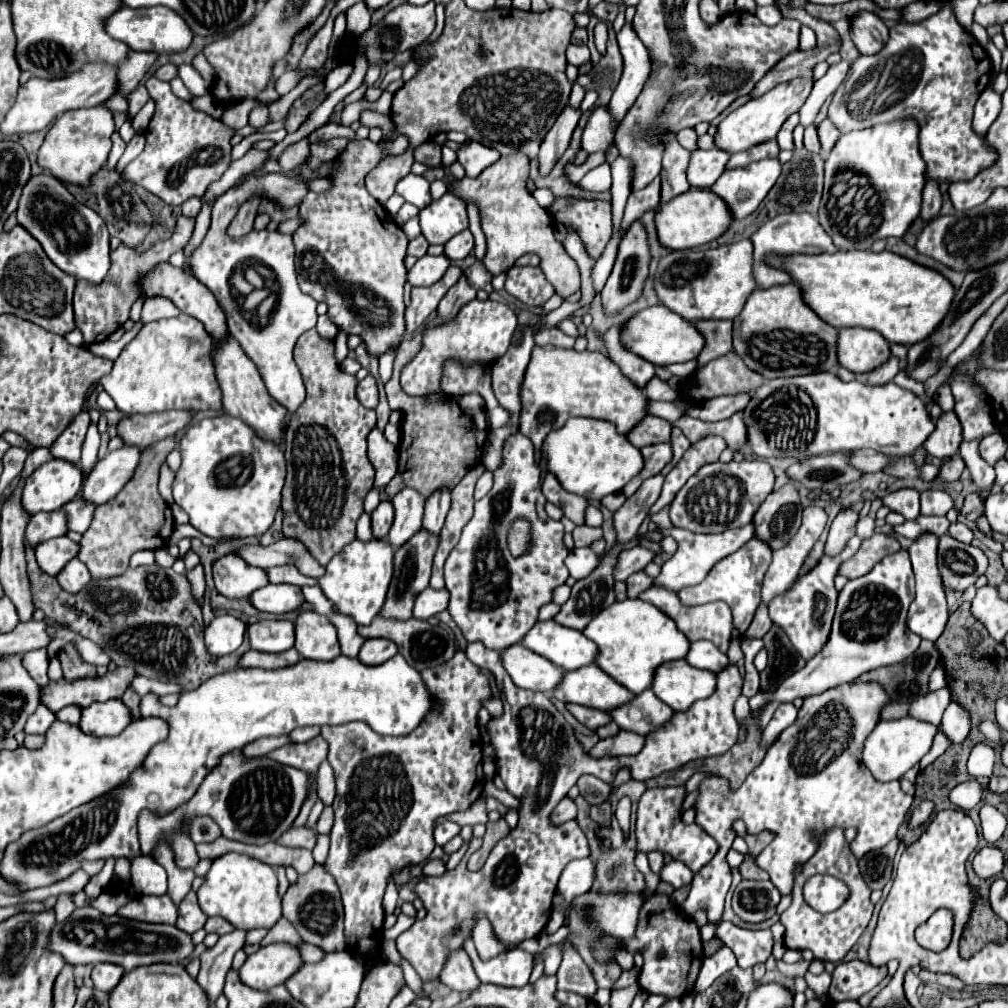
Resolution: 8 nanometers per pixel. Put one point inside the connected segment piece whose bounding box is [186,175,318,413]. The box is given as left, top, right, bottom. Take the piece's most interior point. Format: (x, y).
(268, 334)

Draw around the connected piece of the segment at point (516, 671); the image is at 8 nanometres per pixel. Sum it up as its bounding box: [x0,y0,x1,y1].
[500,643,564,693]

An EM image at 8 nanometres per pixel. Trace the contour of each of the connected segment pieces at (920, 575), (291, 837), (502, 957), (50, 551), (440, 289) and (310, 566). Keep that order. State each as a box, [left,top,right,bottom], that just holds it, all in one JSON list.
[[906,533,948,641],[278,827,316,849],[463,938,532,987],[36,537,79,575],[406,265,463,331],[236,539,324,579]]

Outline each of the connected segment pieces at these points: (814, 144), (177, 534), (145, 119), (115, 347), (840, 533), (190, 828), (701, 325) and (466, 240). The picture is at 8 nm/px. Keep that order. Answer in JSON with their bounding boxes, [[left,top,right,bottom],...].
[[803,124,821,153],[168,523,219,546],[132,98,155,133],[86,321,144,361],[826,509,858,555],[186,817,222,845],[694,321,732,367],[444,229,474,261]]

